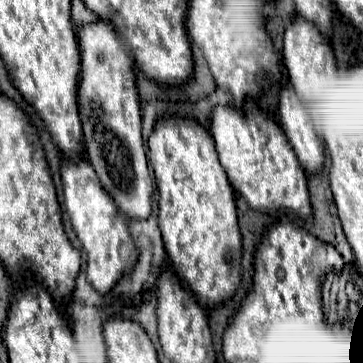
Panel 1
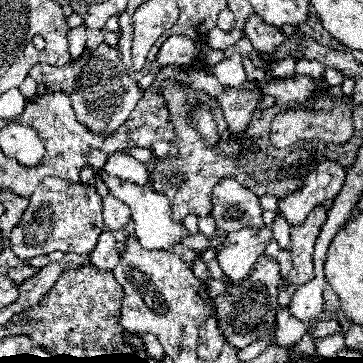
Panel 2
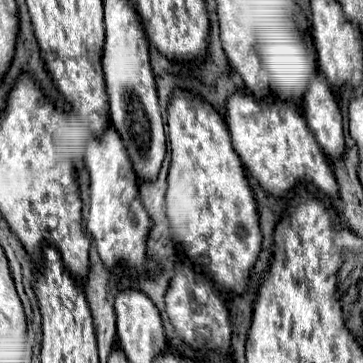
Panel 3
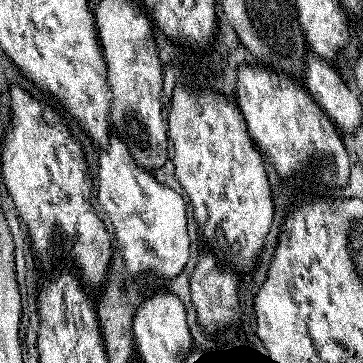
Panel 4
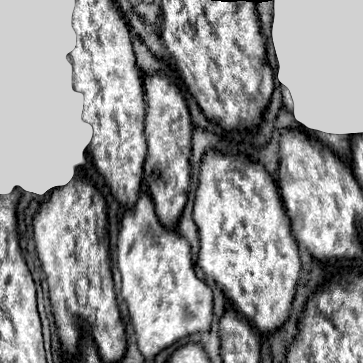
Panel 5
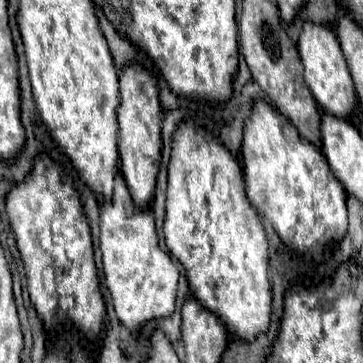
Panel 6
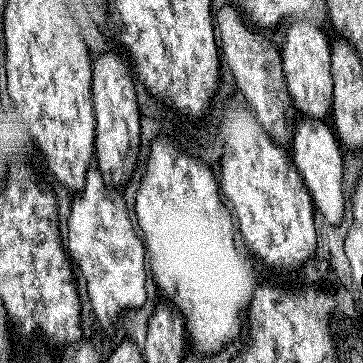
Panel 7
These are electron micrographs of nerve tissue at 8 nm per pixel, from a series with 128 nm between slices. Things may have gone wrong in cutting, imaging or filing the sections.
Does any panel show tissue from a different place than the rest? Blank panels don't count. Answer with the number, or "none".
2

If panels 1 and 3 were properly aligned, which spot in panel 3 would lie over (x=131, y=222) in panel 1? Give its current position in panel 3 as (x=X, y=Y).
(x=144, y=186)

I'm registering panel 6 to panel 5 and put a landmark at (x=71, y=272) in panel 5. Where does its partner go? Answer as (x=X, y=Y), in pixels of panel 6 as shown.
(x=46, y=234)

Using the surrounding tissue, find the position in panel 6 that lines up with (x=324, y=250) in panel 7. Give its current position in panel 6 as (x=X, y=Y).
(x=356, y=250)

